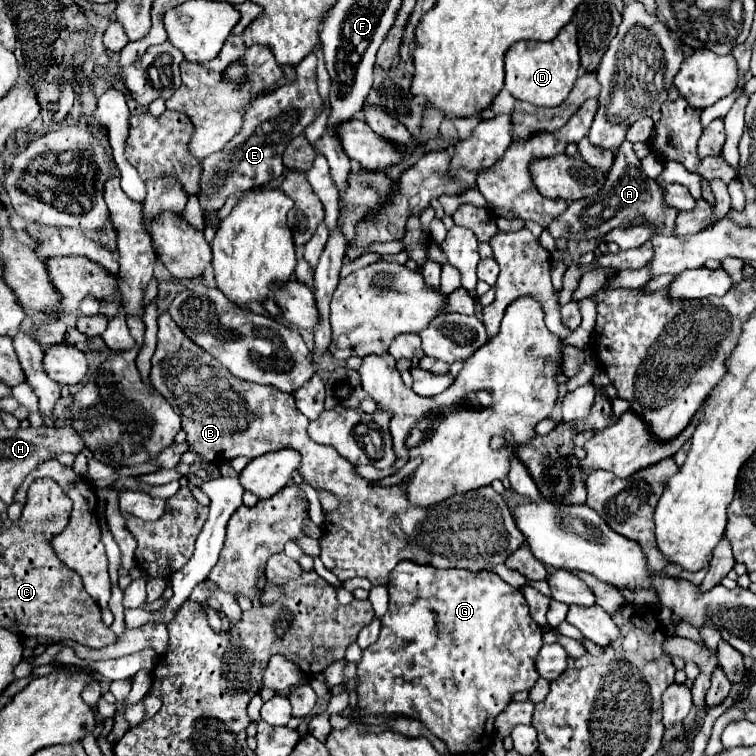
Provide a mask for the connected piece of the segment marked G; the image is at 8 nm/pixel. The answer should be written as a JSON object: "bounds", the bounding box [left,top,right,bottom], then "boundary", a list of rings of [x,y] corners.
{"bounds":[358,561,542,755],"boundary":[[[400,561],[390,575],[388,593],[390,593],[390,607],[388,607],[388,613],[382,617],[380,637],[374,645],[364,649],[362,661],[358,663],[358,679],[360,679],[358,707],[360,707],[360,711],[372,713],[372,715],[400,713],[400,715],[408,715],[412,719],[420,719],[436,737],[440,737],[448,745],[452,755],[460,755],[460,753],[476,755],[480,751],[486,751],[494,741],[494,721],[508,707],[508,703],[512,703],[512,695],[518,691],[530,691],[536,685],[536,681],[540,679],[540,673],[536,669],[536,657],[542,647],[542,633],[528,611],[528,603],[526,603],[522,591],[508,585],[504,579],[500,579],[492,571],[468,571],[468,569],[456,569],[456,567],[438,569],[434,565]]]}

